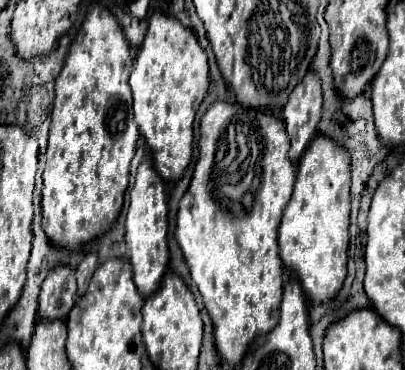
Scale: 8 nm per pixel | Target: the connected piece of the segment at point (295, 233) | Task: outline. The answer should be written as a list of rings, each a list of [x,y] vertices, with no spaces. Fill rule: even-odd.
[[[318,134],[308,146],[308,154],[300,158],[300,166],[296,172],[296,184],[288,206],[284,208],[280,228],[278,228],[278,246],[280,258],[284,266],[292,268],[292,272],[300,278],[306,296],[314,302],[326,302],[336,296],[346,278],[346,262],[348,262],[348,226],[350,226],[350,158],[348,150],[336,146],[324,134]]]

